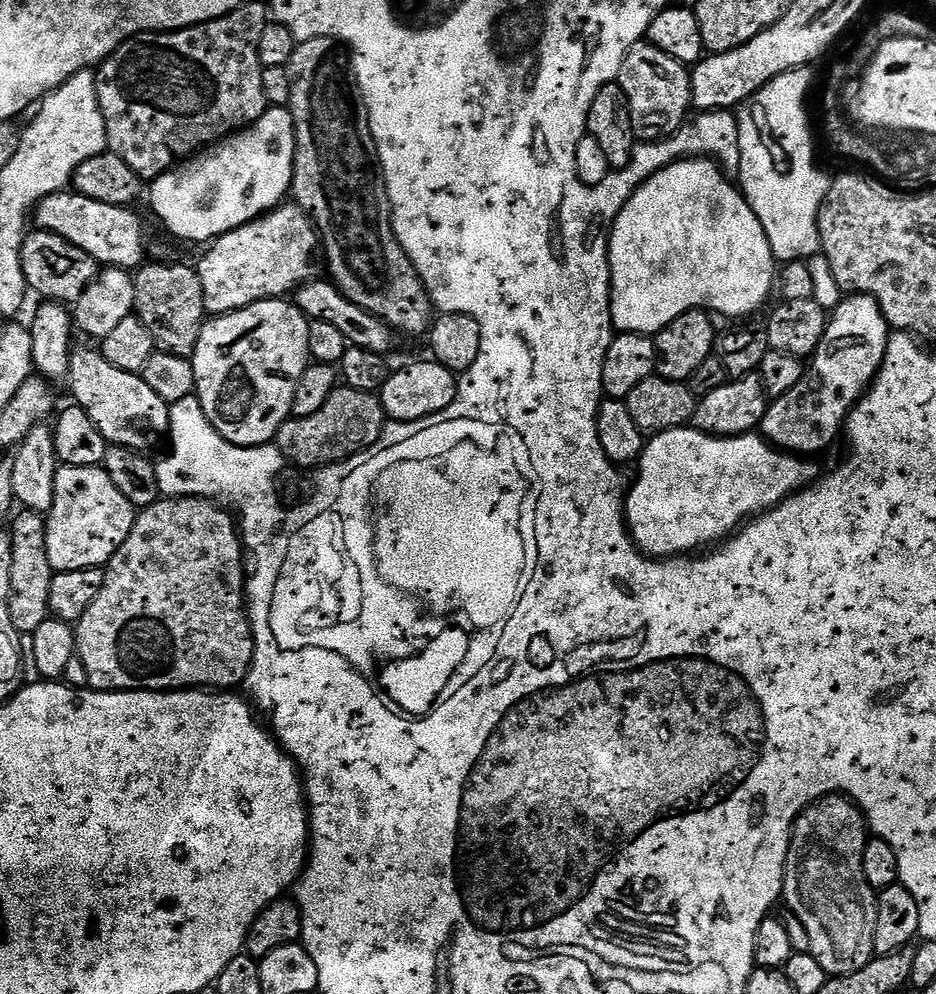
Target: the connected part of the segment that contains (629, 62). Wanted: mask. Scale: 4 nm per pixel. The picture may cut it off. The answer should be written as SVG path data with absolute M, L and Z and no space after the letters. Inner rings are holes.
M647 42L637 44L626 54L618 83L624 95L626 119L633 137L640 142L672 136L685 124L688 108L693 107L689 69Z

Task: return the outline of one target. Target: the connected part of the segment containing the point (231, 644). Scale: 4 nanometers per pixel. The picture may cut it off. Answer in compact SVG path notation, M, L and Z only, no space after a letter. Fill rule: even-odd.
M182 496L161 498L137 515L126 542L122 542L122 546L106 565L104 585L98 598L94 598L90 610L82 614L82 618L74 628L76 656L78 664L84 667L84 676L88 679L86 684L89 689L98 692L232 690L235 689L235 684L240 684L243 680L245 683L249 679L251 655L256 651L256 644L252 640L252 625L246 615L246 552L242 547L237 521L227 514L229 515L219 503L194 496Z

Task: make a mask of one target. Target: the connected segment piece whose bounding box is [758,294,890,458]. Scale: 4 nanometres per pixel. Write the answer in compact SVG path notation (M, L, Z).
M848 294L843 299L844 301L833 312L831 309L828 329L824 332L822 342L807 361L802 382L798 382L798 386L793 386L787 394L775 397L769 403L766 414L762 418L758 429L759 435L774 448L799 454L804 458L812 458L815 457L815 452L830 447L835 442L836 435L839 432L841 435L852 407L868 391L877 372L880 371L886 354L890 329L878 302L863 294Z

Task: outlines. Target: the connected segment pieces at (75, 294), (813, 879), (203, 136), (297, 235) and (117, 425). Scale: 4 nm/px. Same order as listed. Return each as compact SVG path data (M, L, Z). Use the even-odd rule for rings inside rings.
M32 230L24 237L24 245L20 251L22 262L22 274L26 278L29 289L33 293L44 296L45 301L59 302L65 306L75 305L80 299L80 293L84 292L96 281L98 265L86 250L78 250L70 242L66 242L61 236L55 236L53 232ZM67 280L76 280L76 288L60 288Z
M823 796L811 804L792 826L792 841L784 867L783 903L806 926L810 934L810 956L829 977L849 976L874 959L874 922L877 893L866 882L862 854L870 839L864 813L846 796Z
M245 2L238 10L226 14L222 18L214 18L205 24L195 24L193 28L179 28L176 32L141 32L139 36L131 37L120 44L102 61L96 72L96 93L102 110L102 118L106 122L110 151L118 158L122 158L122 162L126 162L126 166L130 166L130 170L134 170L140 175L141 181L151 182L177 162L207 148L209 144L214 144L217 140L223 140L224 137L232 135L233 132L247 128L249 124L262 118L262 114L270 105L262 90L264 69L260 67L260 59L258 58L258 38L269 22L270 8L267 3Z
M284 202L279 208L265 212L257 220L252 220L234 231L218 236L211 241L208 253L198 263L204 311L213 317L224 316L227 312L237 312L259 300L284 298L295 293L301 284L317 279L322 272L322 245L316 225L295 203Z
M77 347L72 353L67 383L72 384L75 403L98 426L102 438L109 445L133 450L148 450L159 432L167 429L170 419L169 405L165 404L150 386L146 386L143 375L118 370L99 351Z

